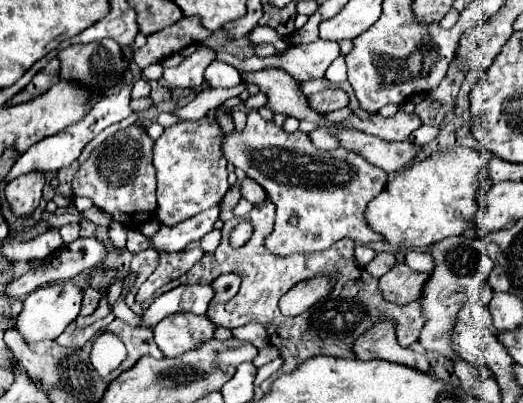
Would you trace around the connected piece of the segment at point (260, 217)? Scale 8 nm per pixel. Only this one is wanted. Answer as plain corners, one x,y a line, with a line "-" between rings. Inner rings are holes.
262,201
260,205
254,205
252,209
252,223
254,223
254,235
242,249
232,249
228,245
228,237
230,237
230,231
236,223
240,223
242,217
234,217
230,221
224,223
222,227
222,241
216,250
212,253
207,253
203,258
196,263
198,269
194,271
202,271
202,279
216,279
218,275
228,273
228,271
236,271
240,273
241,281
241,297
234,297
232,301
228,301
226,305
214,305
210,307
210,319
216,321
216,325
222,325
226,329
234,329
234,327
242,327
246,325
248,321
258,321
266,327
268,335
270,335
270,345
276,347
280,351
280,357
284,359
284,365
280,367
280,373
290,373
294,371
300,363
304,363
306,359
310,357
316,357
316,355
332,355
332,357
348,357
352,359
354,357
354,351
352,351
352,343
356,337
360,337
364,331
368,331
372,325
376,325
376,321
382,321
382,319
392,319
396,323
396,335
398,339
412,339
418,341
420,337
420,331
424,327
424,313
420,309
420,305
414,301
410,305
404,305
404,307
398,307
390,301
386,301
378,289
378,279
376,277
370,277
368,271
356,267
354,263
354,241
352,239
340,239
336,241
336,245
332,245
330,249
326,251
318,251
318,253
296,253
296,255
288,255
288,257
278,257
278,255
272,255
268,253
268,249
264,249
264,239
272,233
272,225
274,225
274,205
272,201
-
318,275
330,275
336,279
336,287
330,291
330,295
322,297
318,301
318,319
312,319
312,311
304,311
302,315
298,317
284,317
278,309
278,301
284,293
288,293
294,285
298,285
300,281
308,281
312,277
318,277

